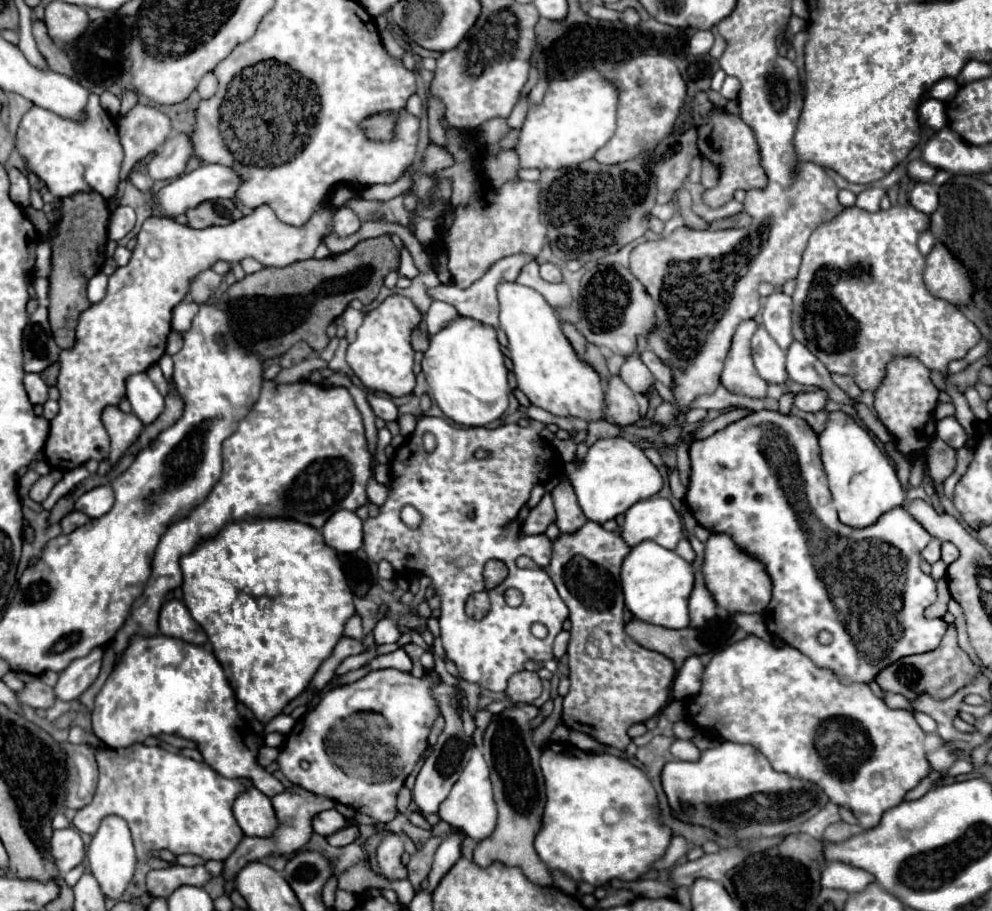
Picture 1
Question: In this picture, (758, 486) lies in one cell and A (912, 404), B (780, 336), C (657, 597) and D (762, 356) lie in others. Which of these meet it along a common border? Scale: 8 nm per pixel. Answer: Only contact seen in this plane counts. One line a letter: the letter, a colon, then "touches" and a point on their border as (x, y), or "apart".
A: apart
B: apart
C: apart
D: apart

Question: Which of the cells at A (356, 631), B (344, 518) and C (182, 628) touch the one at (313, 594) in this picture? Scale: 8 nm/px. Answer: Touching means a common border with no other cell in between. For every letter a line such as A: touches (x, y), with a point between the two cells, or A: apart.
A: touches (346, 622)
B: touches (326, 543)
C: touches (196, 622)

